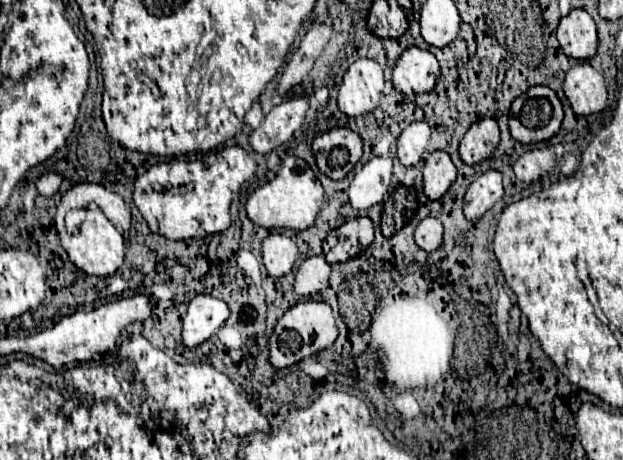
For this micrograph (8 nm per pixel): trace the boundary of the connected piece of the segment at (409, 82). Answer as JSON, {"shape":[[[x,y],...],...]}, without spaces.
{"shape":[[[417,46],[407,48],[393,70],[395,90],[403,94],[423,94],[435,88],[437,78],[441,76],[441,68],[437,58],[429,50],[421,50]]]}

